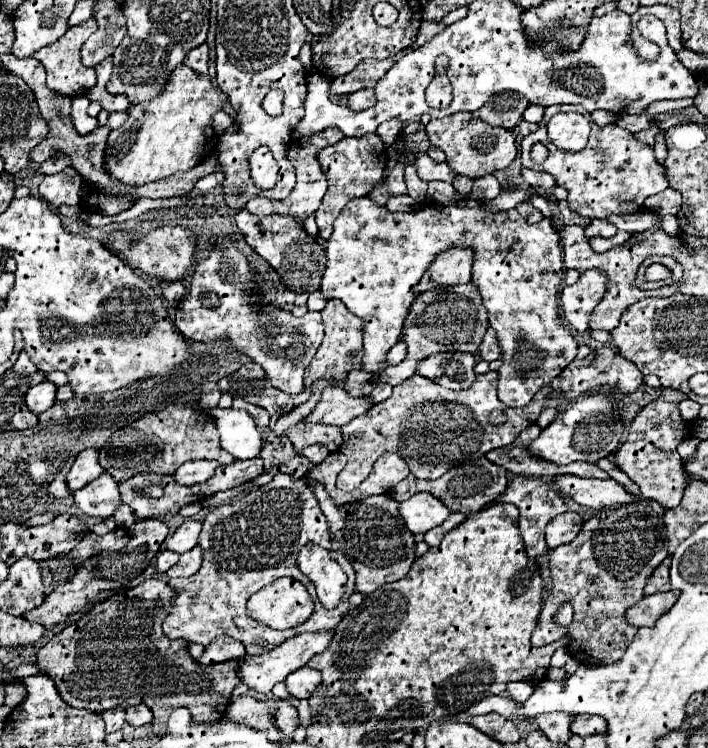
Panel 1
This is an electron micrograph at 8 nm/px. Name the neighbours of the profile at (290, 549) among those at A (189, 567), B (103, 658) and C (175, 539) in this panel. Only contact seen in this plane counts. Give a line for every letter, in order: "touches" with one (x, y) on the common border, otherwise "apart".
A: touches (199, 566)
B: touches (162, 629)
C: touches (199, 533)

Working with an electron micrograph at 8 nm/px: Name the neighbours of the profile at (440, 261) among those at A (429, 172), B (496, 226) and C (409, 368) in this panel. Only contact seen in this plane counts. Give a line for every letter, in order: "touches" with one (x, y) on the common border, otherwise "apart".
A: apart
B: touches (445, 250)
C: touches (444, 286)

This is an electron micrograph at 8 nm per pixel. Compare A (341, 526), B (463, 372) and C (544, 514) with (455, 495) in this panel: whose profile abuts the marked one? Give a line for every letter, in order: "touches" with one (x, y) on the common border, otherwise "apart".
A: touches (393, 498)
B: apart
C: touches (503, 492)

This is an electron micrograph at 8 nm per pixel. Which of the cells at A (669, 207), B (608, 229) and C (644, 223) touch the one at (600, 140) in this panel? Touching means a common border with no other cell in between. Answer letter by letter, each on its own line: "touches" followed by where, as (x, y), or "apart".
A: touches (653, 194)
B: touches (599, 218)
C: touches (625, 215)

